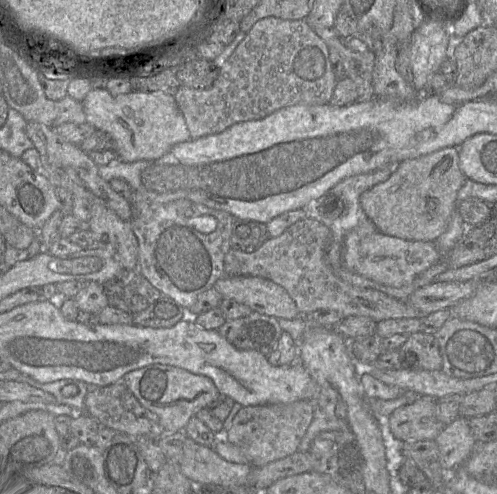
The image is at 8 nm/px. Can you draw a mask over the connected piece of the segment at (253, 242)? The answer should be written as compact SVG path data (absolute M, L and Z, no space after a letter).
M236 219L230 245L233 249L250 253L258 249L269 237L266 223L249 219Z

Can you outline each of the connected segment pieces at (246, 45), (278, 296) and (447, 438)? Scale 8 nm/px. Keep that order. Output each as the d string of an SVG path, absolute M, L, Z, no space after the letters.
M266 17L253 25L210 88L180 85L174 96L191 139L197 139L221 133L235 123L262 119L286 106L327 104L336 84L329 47L305 19Z
M224 276L214 286L223 297L248 305L252 311L293 319L300 315L288 292L272 280L259 276Z
M459 416L445 426L435 439L440 452L441 464L446 471L454 471L476 447L476 439L469 419Z

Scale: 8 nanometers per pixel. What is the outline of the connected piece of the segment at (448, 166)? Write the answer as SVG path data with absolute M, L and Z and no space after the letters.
M446 147L397 164L387 180L361 194L360 204L378 231L408 240L434 241L447 229L451 214L457 208L458 191L465 180L466 176L459 167L458 147Z

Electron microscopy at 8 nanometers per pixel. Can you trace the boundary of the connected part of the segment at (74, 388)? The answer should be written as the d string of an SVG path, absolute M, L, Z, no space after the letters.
M26 376L26 384L52 394L60 404L69 405L76 414L86 414L85 397L88 392L98 386L77 380L59 380L41 383Z

